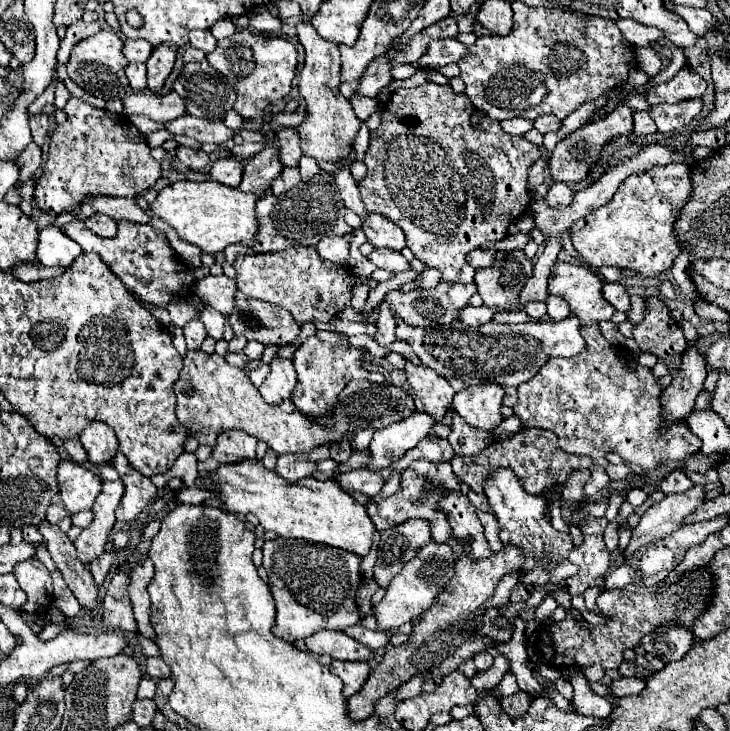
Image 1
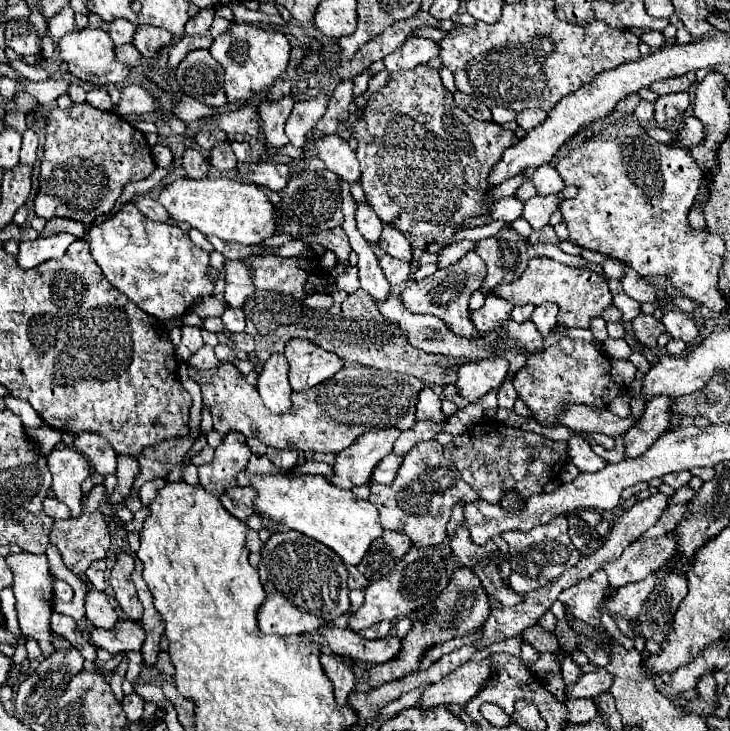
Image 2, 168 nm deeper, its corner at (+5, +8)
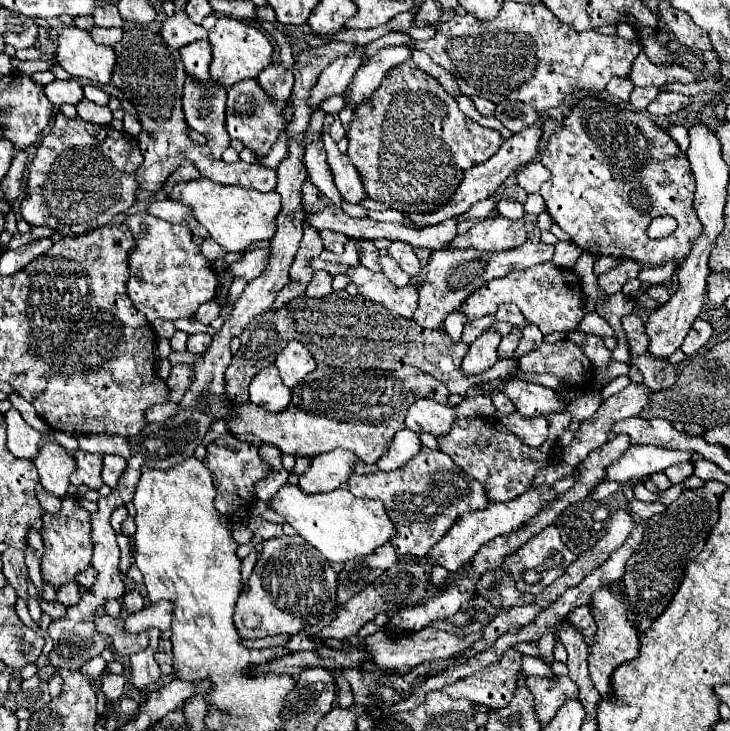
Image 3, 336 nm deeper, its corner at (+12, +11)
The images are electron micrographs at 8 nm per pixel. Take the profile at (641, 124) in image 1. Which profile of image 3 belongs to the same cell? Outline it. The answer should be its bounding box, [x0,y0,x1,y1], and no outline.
[630,87,660,111]

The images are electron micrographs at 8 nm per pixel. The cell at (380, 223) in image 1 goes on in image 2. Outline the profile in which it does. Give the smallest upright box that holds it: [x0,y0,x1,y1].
[379,224,413,262]

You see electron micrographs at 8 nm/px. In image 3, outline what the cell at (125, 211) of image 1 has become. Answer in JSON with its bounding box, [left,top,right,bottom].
[148,199,198,233]

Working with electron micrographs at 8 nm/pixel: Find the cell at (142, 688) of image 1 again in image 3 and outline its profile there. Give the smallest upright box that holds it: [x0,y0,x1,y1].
[102,673,124,701]

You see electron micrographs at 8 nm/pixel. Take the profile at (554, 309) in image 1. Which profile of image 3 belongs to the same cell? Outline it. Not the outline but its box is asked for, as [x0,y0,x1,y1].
[514,323,544,357]

